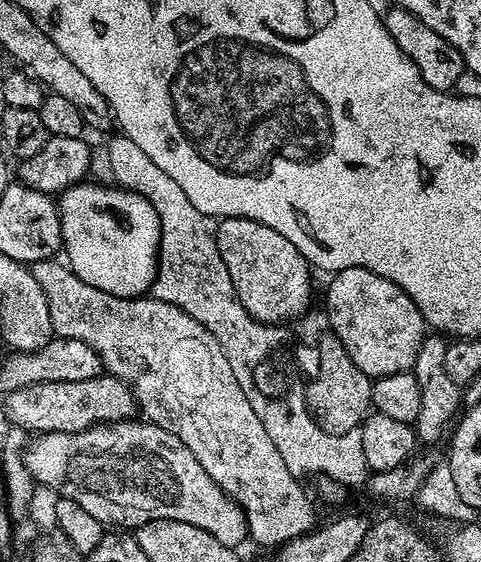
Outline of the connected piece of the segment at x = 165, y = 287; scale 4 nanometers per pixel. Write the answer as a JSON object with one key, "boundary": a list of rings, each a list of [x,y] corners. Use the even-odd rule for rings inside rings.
{"boundary":[[[119,133],[116,136],[107,143],[106,166],[114,175],[119,175],[122,180],[120,187],[145,197],[159,218],[159,261],[150,294],[180,307],[198,323],[205,325],[213,337],[217,337],[217,345],[221,345],[229,361],[229,369],[233,369],[233,377],[237,377],[237,385],[241,385],[241,393],[245,393],[253,413],[257,413],[261,425],[265,425],[265,433],[269,433],[273,445],[277,445],[277,453],[281,453],[281,461],[285,461],[285,469],[289,469],[289,473],[296,477],[323,476],[340,485],[362,484],[369,474],[369,468],[365,453],[361,450],[361,433],[358,429],[344,435],[334,435],[317,426],[310,411],[290,411],[279,397],[269,396],[257,389],[257,365],[268,362],[270,355],[267,354],[286,341],[288,328],[257,321],[245,309],[245,305],[241,305],[233,289],[233,277],[229,277],[229,269],[225,269],[225,261],[217,249],[216,220],[201,213],[201,209],[197,209],[197,205],[185,197],[185,189],[181,189],[181,185],[177,185],[177,181],[173,181],[165,169],[157,169],[157,165],[153,165],[153,161],[141,153],[141,148],[133,145],[128,135]]]}

